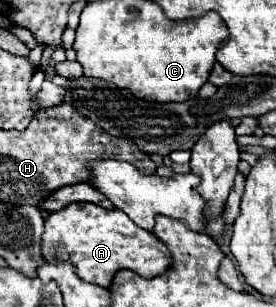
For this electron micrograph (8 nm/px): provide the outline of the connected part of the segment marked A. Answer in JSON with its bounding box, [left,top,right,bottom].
[41,204,171,288]

